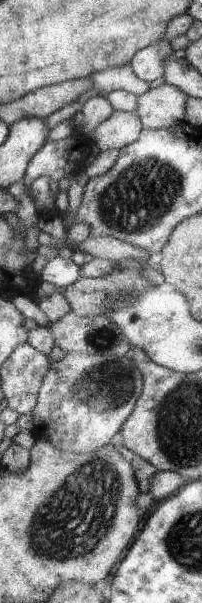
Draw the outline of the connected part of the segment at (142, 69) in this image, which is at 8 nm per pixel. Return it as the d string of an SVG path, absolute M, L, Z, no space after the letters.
M161 38L143 47L130 59L129 63L139 80L150 83L163 76L163 60L170 53L173 53L173 50L169 46L169 40Z

